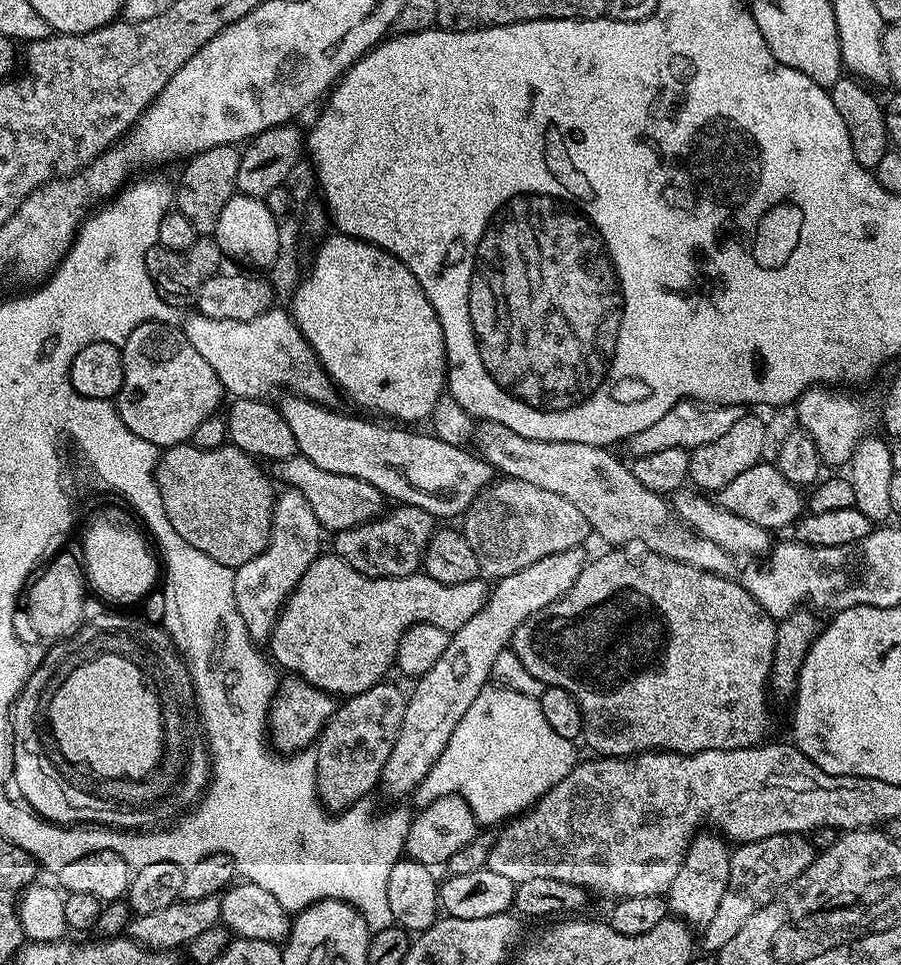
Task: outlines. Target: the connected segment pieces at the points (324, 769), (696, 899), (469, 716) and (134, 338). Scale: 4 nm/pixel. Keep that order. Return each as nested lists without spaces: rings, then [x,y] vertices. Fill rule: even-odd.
[[[381,682],[370,686],[357,696],[349,696],[337,707],[336,713],[329,718],[326,726],[314,745],[316,754],[316,794],[321,804],[329,813],[339,814],[344,812],[351,804],[365,799],[372,787],[380,784],[380,775],[386,766],[386,758],[390,758],[390,750],[394,750],[394,742],[398,738],[398,730],[402,726],[404,713],[405,693],[400,693],[396,684]]]
[[[712,830],[701,831],[690,842],[682,866],[678,866],[678,875],[666,893],[668,911],[673,917],[683,920],[689,926],[703,926],[710,922],[710,918],[714,918],[730,878],[732,852],[728,847],[729,841]]]
[[[489,686],[480,691],[470,710],[466,710],[462,722],[454,726],[454,734],[450,734],[446,750],[438,754],[438,762],[430,766],[424,781],[416,786],[414,800],[417,800],[417,805],[423,806],[434,802],[439,796],[461,796],[466,806],[470,806],[477,825],[498,826],[541,800],[552,787],[562,782],[562,778],[566,778],[566,774],[570,774],[570,770],[576,768],[576,746],[549,726],[537,697],[518,694],[509,688]]]
[[[146,320],[132,330],[130,338],[122,345],[122,386],[114,398],[116,413],[122,418],[126,430],[134,430],[138,438],[146,438],[157,450],[173,448],[175,444],[191,441],[194,430],[206,422],[206,418],[221,411],[220,399],[226,393],[214,374],[214,366],[206,363],[206,358],[190,346],[179,327],[171,328],[168,322]]]

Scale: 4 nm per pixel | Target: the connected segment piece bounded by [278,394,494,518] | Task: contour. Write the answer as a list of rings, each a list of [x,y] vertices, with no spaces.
[[[284,394],[279,397],[278,407],[282,418],[286,422],[286,426],[290,426],[290,431],[294,433],[294,442],[296,443],[296,451],[301,456],[310,458],[310,462],[314,462],[314,466],[319,466],[321,470],[330,470],[330,474],[350,474],[350,478],[362,478],[362,482],[370,482],[370,486],[374,486],[383,496],[389,501],[396,504],[409,504],[410,506],[418,506],[422,510],[426,510],[431,516],[443,518],[443,516],[456,516],[467,512],[468,507],[474,502],[474,498],[487,488],[494,480],[494,469],[483,456],[477,454],[475,451],[467,452],[467,447],[459,444],[451,444],[450,442],[442,442],[437,436],[425,434],[423,436],[420,432],[407,432],[407,427],[392,426],[396,428],[387,428],[384,424],[375,424],[372,420],[359,420],[356,416],[343,416],[340,412],[332,412],[331,407],[315,404],[312,400],[305,400],[303,396],[294,396],[291,394]]]

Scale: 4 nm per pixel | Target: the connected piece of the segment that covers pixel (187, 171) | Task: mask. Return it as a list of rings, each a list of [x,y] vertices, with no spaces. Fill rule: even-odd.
[[[223,144],[196,153],[183,165],[185,168],[180,172],[180,181],[175,181],[174,184],[174,208],[175,211],[186,214],[196,233],[212,234],[218,226],[222,208],[236,192],[240,154],[241,149],[237,145]]]

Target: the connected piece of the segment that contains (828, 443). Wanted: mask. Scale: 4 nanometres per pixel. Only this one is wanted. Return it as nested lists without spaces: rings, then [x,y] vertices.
[[[817,386],[808,388],[798,397],[794,405],[796,411],[795,423],[810,438],[814,438],[814,444],[818,446],[821,465],[836,470],[839,464],[847,465],[861,440],[865,439],[873,431],[872,416],[868,408],[856,396],[851,396],[851,391],[841,390],[836,386]]]

